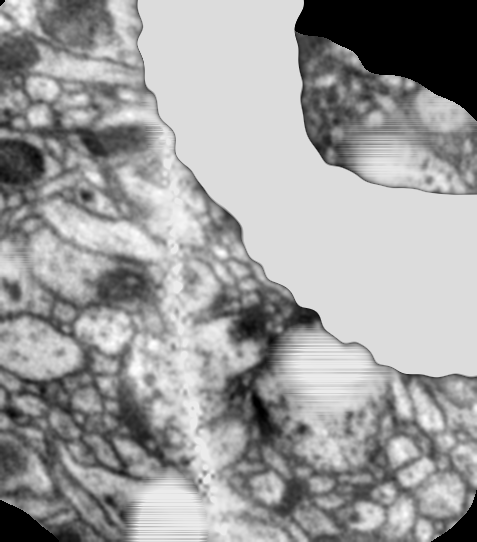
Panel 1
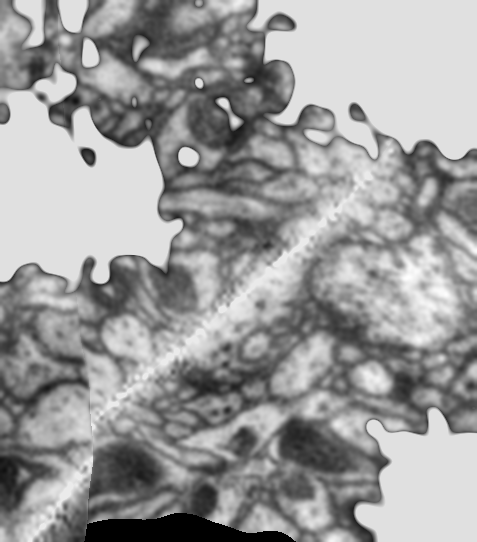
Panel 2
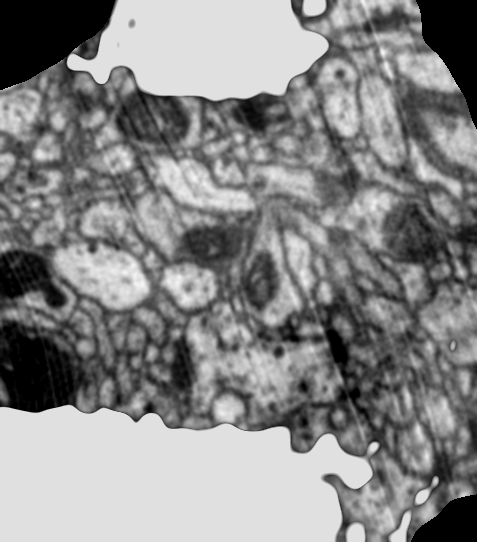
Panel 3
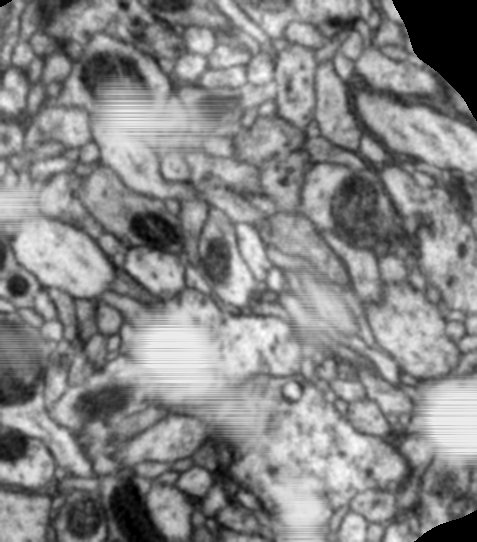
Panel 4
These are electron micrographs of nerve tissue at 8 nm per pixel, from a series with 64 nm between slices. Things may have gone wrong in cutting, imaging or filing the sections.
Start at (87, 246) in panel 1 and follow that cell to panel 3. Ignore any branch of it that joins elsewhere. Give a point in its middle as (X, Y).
(187, 180)

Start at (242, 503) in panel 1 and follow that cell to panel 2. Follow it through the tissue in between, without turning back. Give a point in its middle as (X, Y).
(242, 436)

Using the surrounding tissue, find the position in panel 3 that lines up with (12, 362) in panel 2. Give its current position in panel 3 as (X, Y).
(102, 207)

